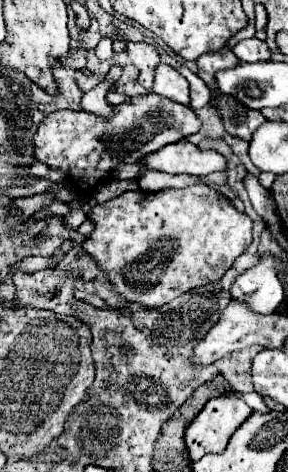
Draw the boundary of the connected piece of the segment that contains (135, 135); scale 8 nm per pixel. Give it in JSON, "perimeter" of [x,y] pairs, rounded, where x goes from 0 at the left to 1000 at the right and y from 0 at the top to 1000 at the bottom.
{"perimeter":[[[507,197],[465,206],[451,218],[403,222],[403,244],[389,256],[361,256],[340,244],[299,235],[188,235],[139,261],[118,286],[118,307],[146,345],[174,350],[181,358],[215,358],[257,379],[299,375],[306,392],[278,396],[306,413],[333,392],[375,379],[403,350],[493,341],[507,328],[549,320],[556,311],[688,282],[688,273],[694,252],[660,227],[569,210],[549,197]]]}

